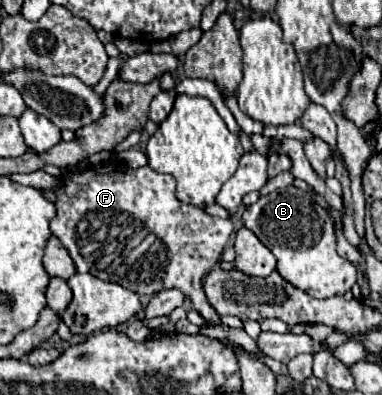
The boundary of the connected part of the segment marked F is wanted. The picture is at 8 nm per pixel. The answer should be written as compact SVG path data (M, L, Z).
M118 159L110 161L110 165L98 165L80 173L68 173L64 169L64 189L54 189L58 195L58 215L50 223L52 233L72 255L78 273L90 273L98 279L118 283L138 295L154 295L162 289L180 289L206 323L222 325L218 311L206 299L202 279L220 261L224 245L232 233L232 223L230 219L206 215L198 207L178 201L174 185L176 181L170 175L156 173L150 167L128 169L126 163Z

